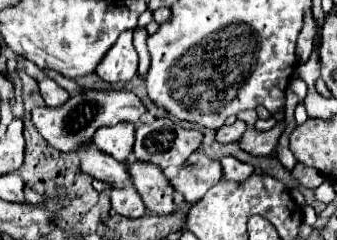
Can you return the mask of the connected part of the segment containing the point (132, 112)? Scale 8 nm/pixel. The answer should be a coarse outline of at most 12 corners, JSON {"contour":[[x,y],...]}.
{"contour":[[73,92],[31,122],[57,150],[73,152],[99,126],[137,124],[133,92]]}

